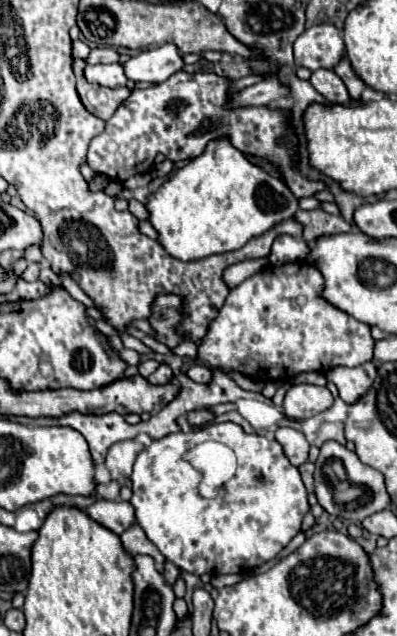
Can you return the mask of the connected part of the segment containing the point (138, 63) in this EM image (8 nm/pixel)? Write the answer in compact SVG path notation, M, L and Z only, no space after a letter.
M164 44L158 48L142 50L140 54L124 62L124 74L132 82L164 82L170 74L178 72L184 66L178 48L174 44Z

